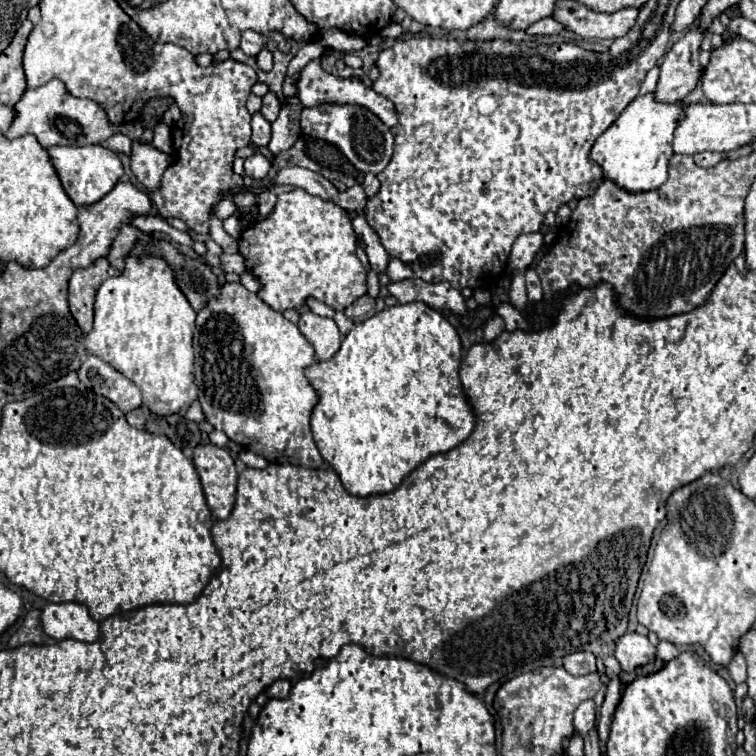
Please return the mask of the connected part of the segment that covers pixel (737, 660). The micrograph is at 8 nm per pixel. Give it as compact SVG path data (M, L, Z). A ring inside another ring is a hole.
M740 652L728 664L728 672L730 672L730 676L732 676L732 680L736 684L740 684L740 682L746 680L746 660L744 660L744 656L740 656Z

